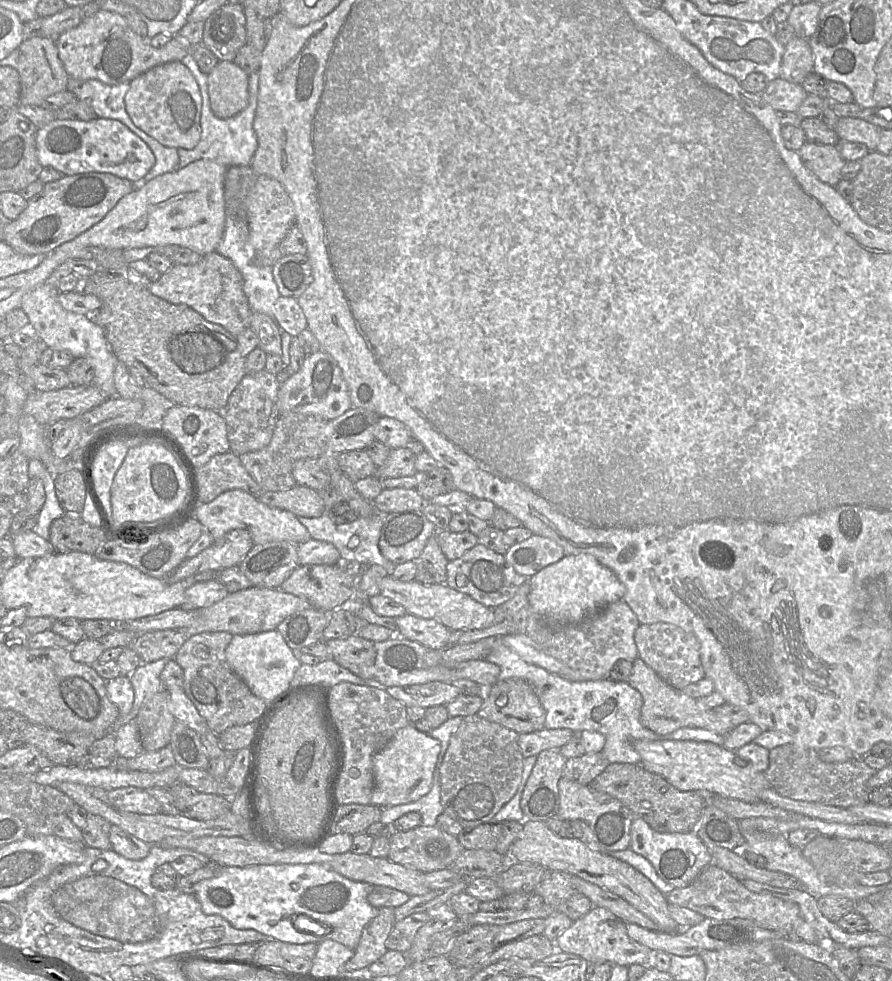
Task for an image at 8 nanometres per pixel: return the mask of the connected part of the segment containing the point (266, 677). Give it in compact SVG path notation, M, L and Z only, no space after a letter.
M277 629L233 635L225 649L225 656L232 670L243 679L252 693L266 702L291 685L296 670L302 664Z

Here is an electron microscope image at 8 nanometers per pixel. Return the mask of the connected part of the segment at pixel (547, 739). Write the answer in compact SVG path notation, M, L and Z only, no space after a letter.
M568 728L547 729L519 734L517 743L524 758L548 749L560 749L574 735Z

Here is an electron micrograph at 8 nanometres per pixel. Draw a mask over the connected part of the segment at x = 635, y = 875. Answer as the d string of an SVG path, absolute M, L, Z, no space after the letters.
M544 821L523 822L521 834L510 848L510 860L539 864L548 871L562 871L578 876L626 900L655 922L659 932L675 933L682 930L669 913L666 895L641 872L606 852L591 849L579 838L556 835Z

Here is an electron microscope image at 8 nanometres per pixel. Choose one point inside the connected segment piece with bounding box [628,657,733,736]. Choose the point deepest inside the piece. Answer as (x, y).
(665, 709)

